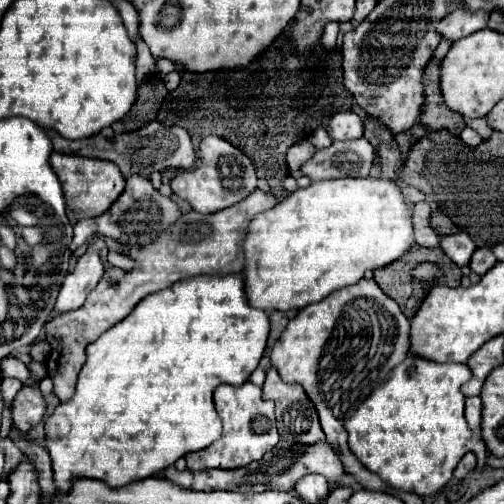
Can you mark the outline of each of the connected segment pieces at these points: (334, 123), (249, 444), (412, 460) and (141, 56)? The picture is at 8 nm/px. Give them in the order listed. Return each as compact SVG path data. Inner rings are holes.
M339 112L339 114L335 114L329 120L327 132L329 132L331 140L353 140L353 138L361 138L363 136L363 122L353 112Z
M245 382L241 386L229 386L229 384L221 384L215 394L213 394L213 400L215 400L215 408L217 408L217 414L221 416L223 420L223 436L213 442L211 446L207 446L205 450L199 450L199 452L193 452L193 454L187 454L185 460L187 460L187 468L189 470L207 470L207 468L241 468L241 466L247 466L255 460L261 460L265 452L273 450L279 442L279 434L277 434L277 428L273 426L275 422L275 414L273 414L273 404L263 400L261 398L261 388L255 386L253 382ZM257 416L265 416L269 420L269 430L267 432L261 432L257 434L253 430L253 420Z
M409 354L391 378L383 382L371 396L355 410L355 414L347 420L345 430L349 432L349 448L359 458L359 462L371 472L379 474L385 482L399 490L407 490L419 496L429 496L439 492L453 476L455 466L467 452L483 454L485 444L479 436L475 436L463 416L463 400L461 384L471 378L471 370L465 364L437 364L431 360L417 358Z
M141 36L137 38L137 80L141 82L145 76L155 72L155 58L151 56L147 44L143 44Z

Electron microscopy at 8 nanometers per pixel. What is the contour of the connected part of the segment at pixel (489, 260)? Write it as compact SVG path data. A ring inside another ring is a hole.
M477 248L473 258L471 258L471 262L469 262L469 268L473 272L477 272L479 276L483 276L489 268L493 268L495 262L497 262L497 258L495 258L495 254L489 248Z

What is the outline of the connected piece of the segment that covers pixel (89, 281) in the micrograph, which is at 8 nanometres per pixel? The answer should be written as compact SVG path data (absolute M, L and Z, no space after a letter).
M97 240L95 244L91 244L87 252L77 260L75 270L65 276L59 296L57 296L55 312L77 310L85 302L89 292L97 286L97 282L103 278L105 270L99 258L99 252L103 246L105 246L103 240Z

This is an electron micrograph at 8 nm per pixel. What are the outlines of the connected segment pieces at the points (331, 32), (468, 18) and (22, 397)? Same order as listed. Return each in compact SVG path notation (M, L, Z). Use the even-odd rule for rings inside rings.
M327 24L325 32L323 32L323 38L321 38L321 44L325 46L325 50L333 50L335 48L337 32L339 32L339 26L337 24Z
M457 8L453 12L449 12L443 20L439 20L439 26L435 28L439 32L439 36L443 40L449 40L449 42L457 42L477 30L483 30L487 28L487 14L485 12L467 12L463 8Z
M23 386L13 400L13 424L21 432L31 430L39 424L45 414L45 400L39 386Z

